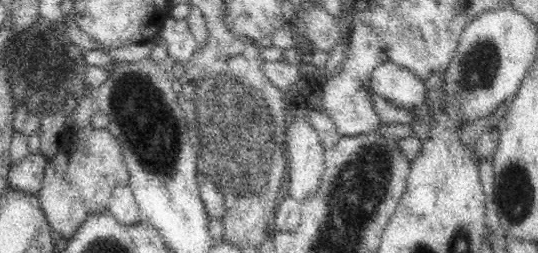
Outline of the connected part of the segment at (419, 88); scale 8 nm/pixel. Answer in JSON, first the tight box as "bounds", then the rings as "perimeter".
{"bounds":[372,63,426,109],"perimeter":[[[393,63],[377,66],[372,76],[372,90],[393,107],[415,109],[426,104],[426,87],[416,74]]]}

